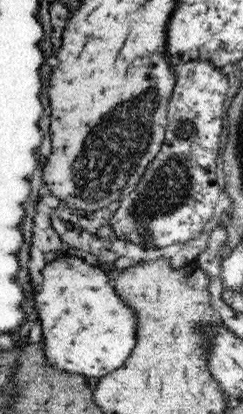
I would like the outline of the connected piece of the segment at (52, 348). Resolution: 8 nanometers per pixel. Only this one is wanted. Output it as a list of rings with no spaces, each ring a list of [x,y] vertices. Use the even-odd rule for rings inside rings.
[[[68,257],[68,259],[58,259],[52,261],[44,271],[44,281],[42,285],[36,287],[36,309],[38,317],[42,321],[42,331],[44,331],[44,343],[46,343],[46,357],[58,365],[62,371],[68,373],[80,373],[86,377],[102,377],[118,367],[124,365],[126,357],[134,349],[134,329],[138,321],[134,321],[134,311],[118,299],[114,293],[114,287],[110,285],[110,279],[106,273],[98,267],[92,267],[88,263],[93,260],[82,261],[78,257]]]

